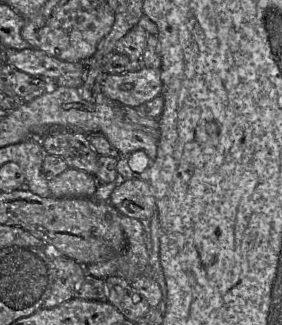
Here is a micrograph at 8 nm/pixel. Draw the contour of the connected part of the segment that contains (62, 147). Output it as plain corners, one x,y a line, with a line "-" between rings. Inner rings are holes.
63,131
43,136
40,142
47,154
62,157
68,167
95,175
98,154
91,147
87,134
81,131

